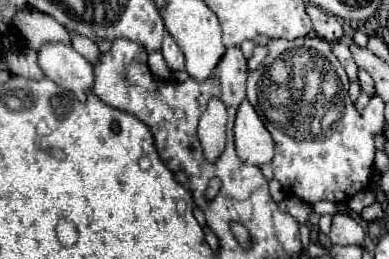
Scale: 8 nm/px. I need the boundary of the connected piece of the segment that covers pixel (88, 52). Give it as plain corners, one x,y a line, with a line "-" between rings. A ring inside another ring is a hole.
71,33
71,35
73,35
73,49
79,51
79,53
81,53
85,59
89,59
91,63
97,63
99,57
101,57
101,51
99,51
97,43
91,41
91,39
87,39
87,37
75,35
75,33

